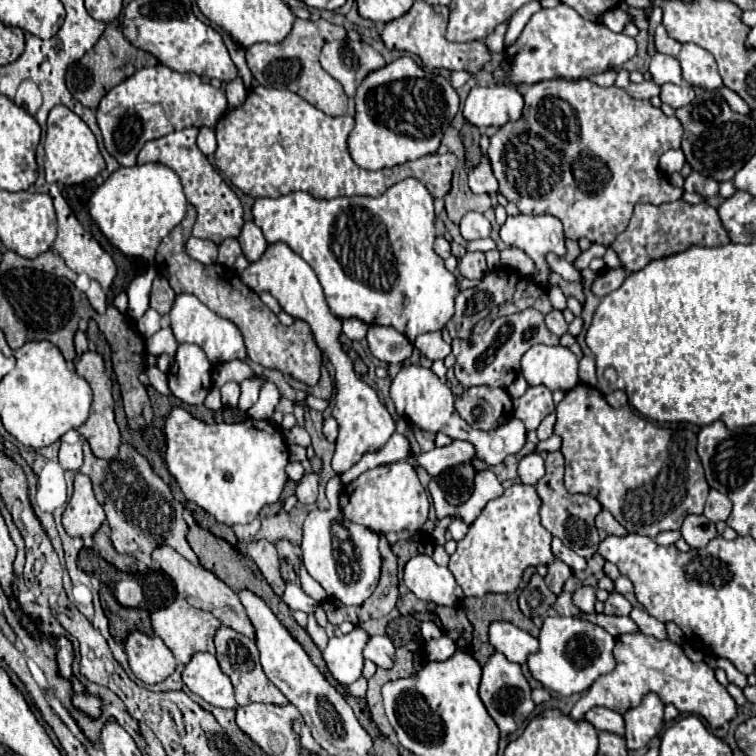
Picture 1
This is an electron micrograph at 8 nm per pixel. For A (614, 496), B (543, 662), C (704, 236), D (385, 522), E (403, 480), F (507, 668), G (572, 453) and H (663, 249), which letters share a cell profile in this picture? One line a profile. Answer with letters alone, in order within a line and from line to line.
A G
B
C H
D E
F

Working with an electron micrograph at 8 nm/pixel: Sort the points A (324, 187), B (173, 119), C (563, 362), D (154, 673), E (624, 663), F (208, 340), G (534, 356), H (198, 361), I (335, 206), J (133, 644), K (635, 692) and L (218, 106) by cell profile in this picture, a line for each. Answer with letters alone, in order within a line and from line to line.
A
B L
C G
D J
E K
F
H
I

